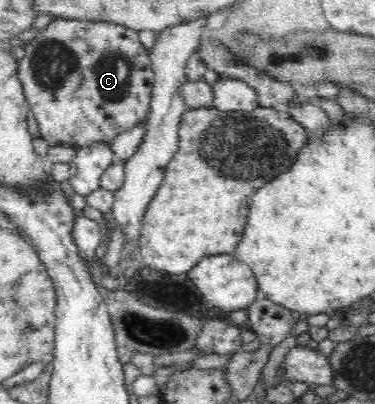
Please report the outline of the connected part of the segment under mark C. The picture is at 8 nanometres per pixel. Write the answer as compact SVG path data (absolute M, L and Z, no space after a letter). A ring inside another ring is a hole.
M56 18L50 22L46 28L24 46L25 56L21 58L18 66L20 71L20 79L24 85L24 94L28 99L28 104L31 112L34 114L41 138L48 142L50 147L56 145L68 145L80 150L84 146L92 144L92 141L114 141L122 132L126 132L134 128L142 119L146 119L149 114L152 98L152 90L154 88L155 74L152 68L152 61L149 53L140 39L138 39L137 32L130 30L124 26L118 26L114 23L85 21L74 19L60 19Z

